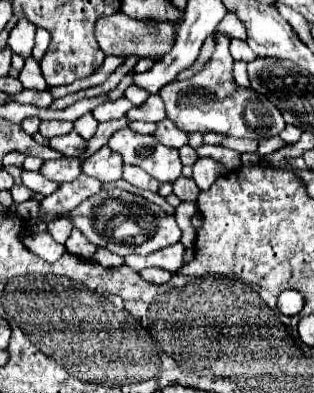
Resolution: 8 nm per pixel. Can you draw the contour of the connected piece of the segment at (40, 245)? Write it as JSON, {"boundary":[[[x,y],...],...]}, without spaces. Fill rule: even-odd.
{"boundary":[[[41,232],[41,234],[25,234],[23,236],[23,244],[33,252],[37,254],[39,258],[43,258],[45,262],[57,262],[63,252],[65,252],[65,246],[57,244],[49,232]]]}

